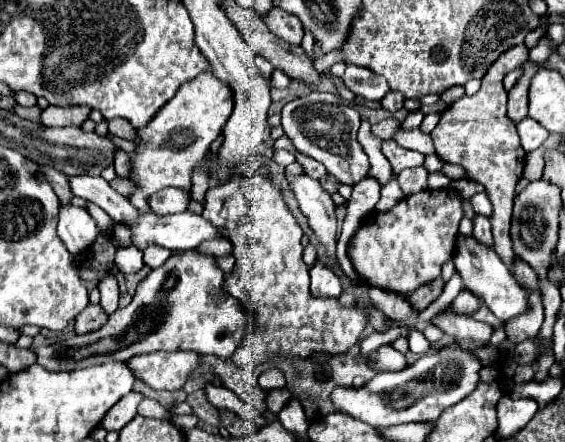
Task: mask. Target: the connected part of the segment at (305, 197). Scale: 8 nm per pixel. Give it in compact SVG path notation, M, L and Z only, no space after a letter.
M298 175L290 181L290 189L300 203L300 211L308 217L310 227L314 229L320 243L328 249L330 255L336 253L336 217L332 197L320 187L320 183L308 175Z

